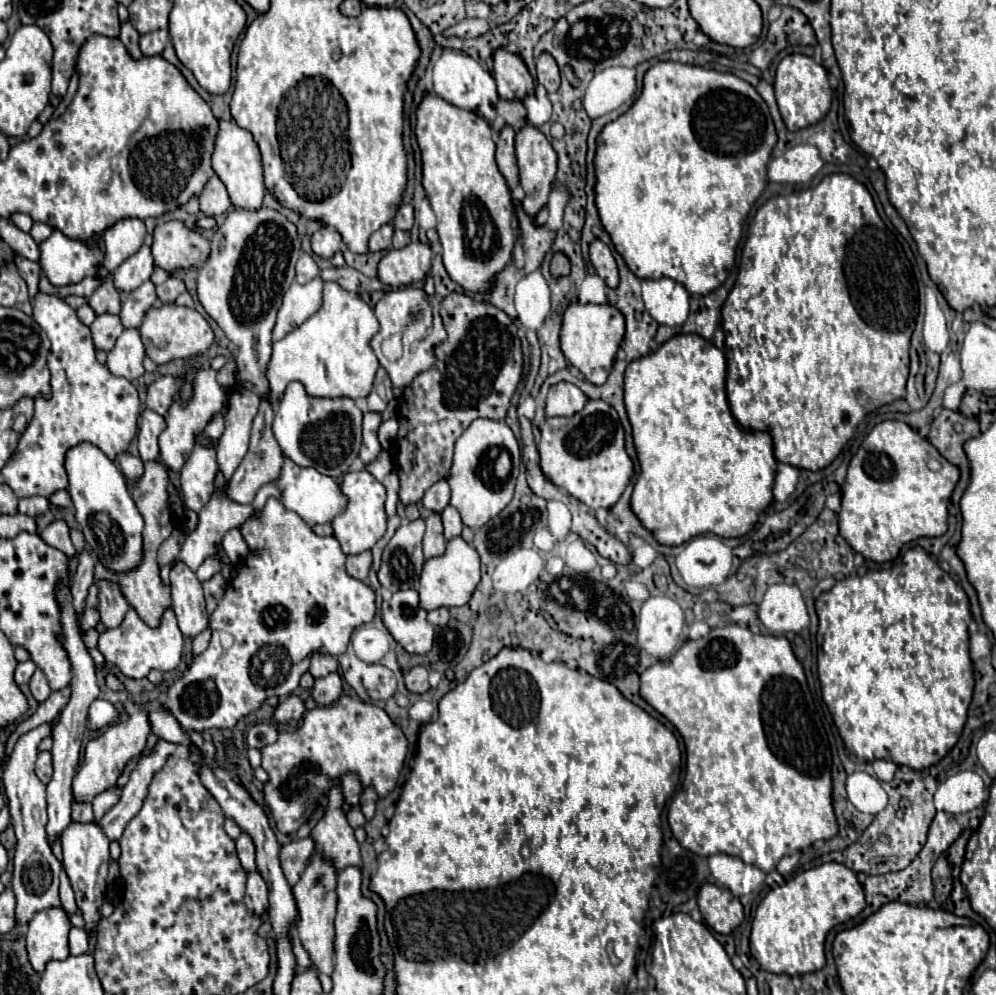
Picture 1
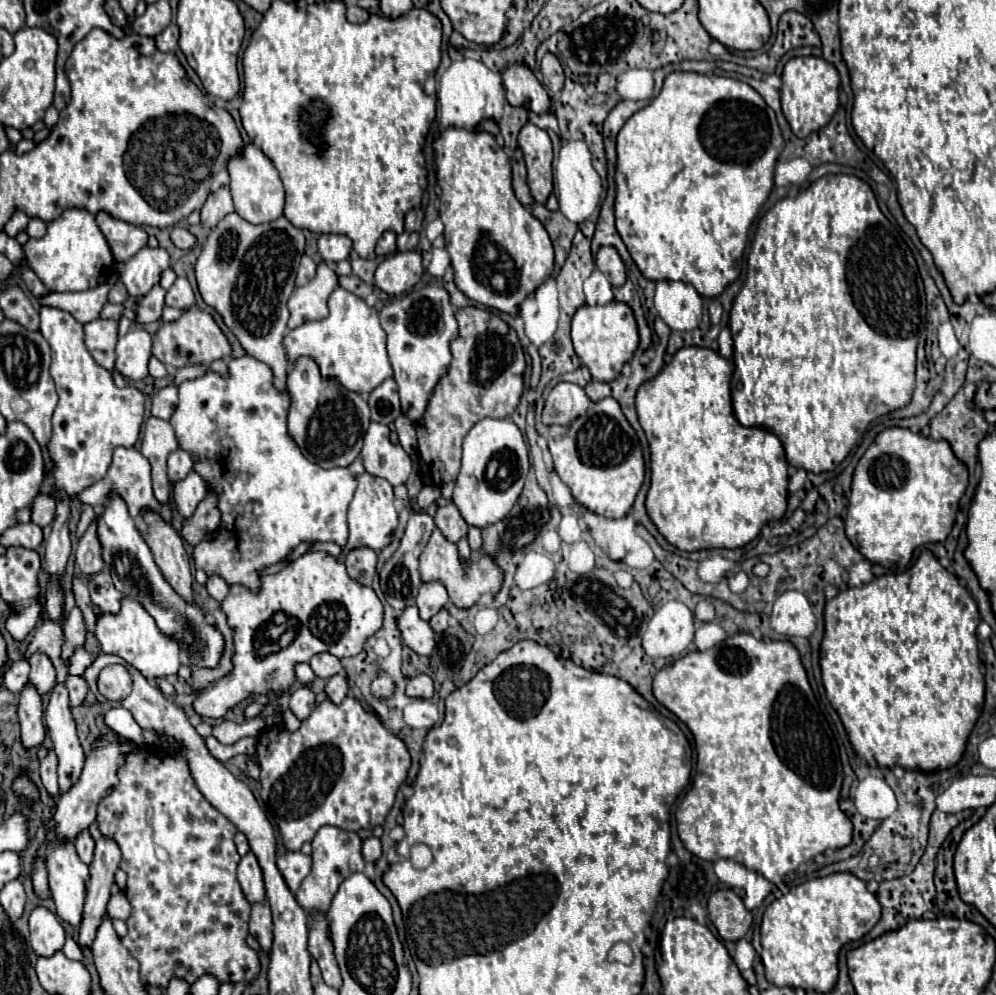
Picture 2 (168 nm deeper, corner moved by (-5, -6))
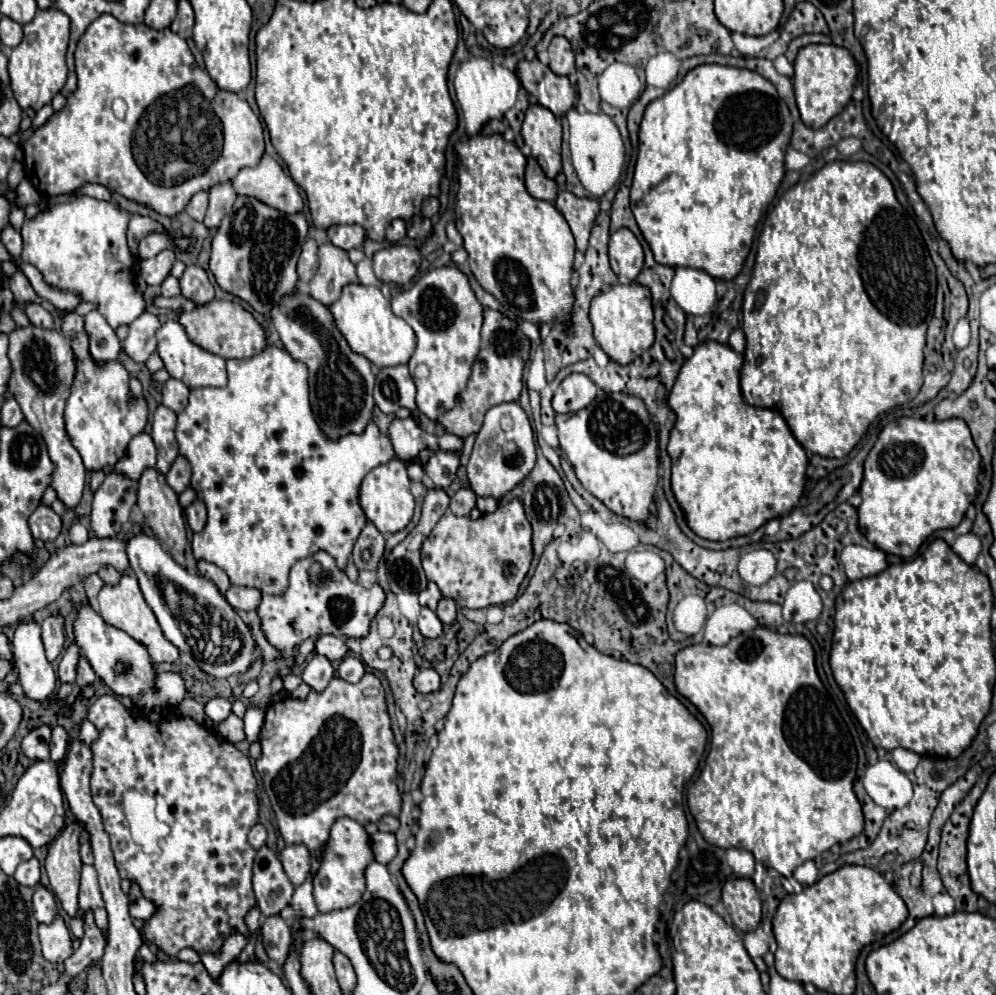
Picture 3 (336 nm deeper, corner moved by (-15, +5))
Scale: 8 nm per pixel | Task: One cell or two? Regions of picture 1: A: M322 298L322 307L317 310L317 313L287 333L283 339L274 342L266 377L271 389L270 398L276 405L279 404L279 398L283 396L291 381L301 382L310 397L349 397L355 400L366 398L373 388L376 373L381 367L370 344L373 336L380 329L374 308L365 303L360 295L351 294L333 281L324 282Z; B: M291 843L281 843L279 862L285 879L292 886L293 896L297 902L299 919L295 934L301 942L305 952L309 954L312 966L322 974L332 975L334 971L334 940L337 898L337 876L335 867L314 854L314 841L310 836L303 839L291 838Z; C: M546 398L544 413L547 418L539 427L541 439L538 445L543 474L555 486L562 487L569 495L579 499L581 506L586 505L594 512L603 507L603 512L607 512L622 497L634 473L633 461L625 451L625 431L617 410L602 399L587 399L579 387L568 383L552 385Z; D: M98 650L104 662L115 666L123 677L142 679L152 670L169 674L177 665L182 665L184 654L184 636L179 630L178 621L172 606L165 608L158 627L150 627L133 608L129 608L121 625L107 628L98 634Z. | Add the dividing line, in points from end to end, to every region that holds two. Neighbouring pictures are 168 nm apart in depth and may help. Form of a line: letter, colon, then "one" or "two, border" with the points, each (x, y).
A: one
B: two, border (313, 853), (304, 870), (293, 886)
C: two, border (587, 399), (577, 412), (570, 415), (547, 417)
D: one

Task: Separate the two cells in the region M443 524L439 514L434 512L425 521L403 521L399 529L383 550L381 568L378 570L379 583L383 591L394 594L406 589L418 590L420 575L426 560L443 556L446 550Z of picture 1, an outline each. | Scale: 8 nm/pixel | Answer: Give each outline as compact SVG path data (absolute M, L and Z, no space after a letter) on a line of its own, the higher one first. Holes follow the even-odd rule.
M434 512L426 520L426 531L422 539L422 551L426 560L443 556L446 550L443 524L439 514Z
M424 519L403 521L383 550L379 583L383 591L394 594L406 589L418 590L420 575L426 559L422 539L426 531Z

